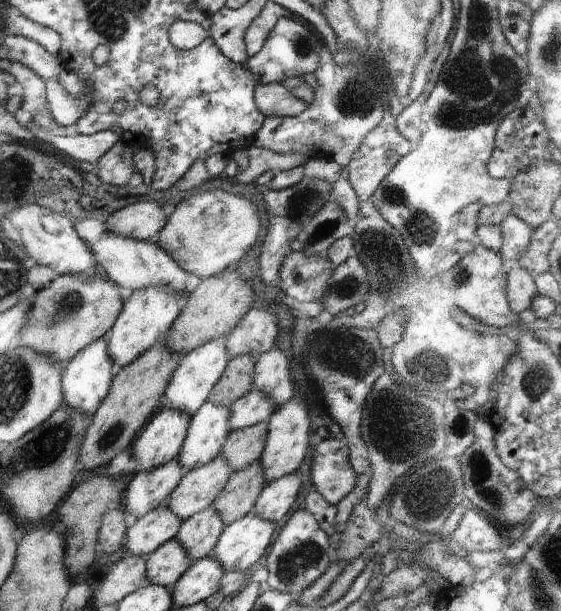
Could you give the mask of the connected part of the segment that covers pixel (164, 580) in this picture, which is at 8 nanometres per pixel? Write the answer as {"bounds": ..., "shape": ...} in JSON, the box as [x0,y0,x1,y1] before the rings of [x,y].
{"bounds":[146,538,193,590],"shape":[[[176,538],[165,543],[146,558],[147,578],[151,585],[159,585],[170,590],[184,576],[193,560]]]}

